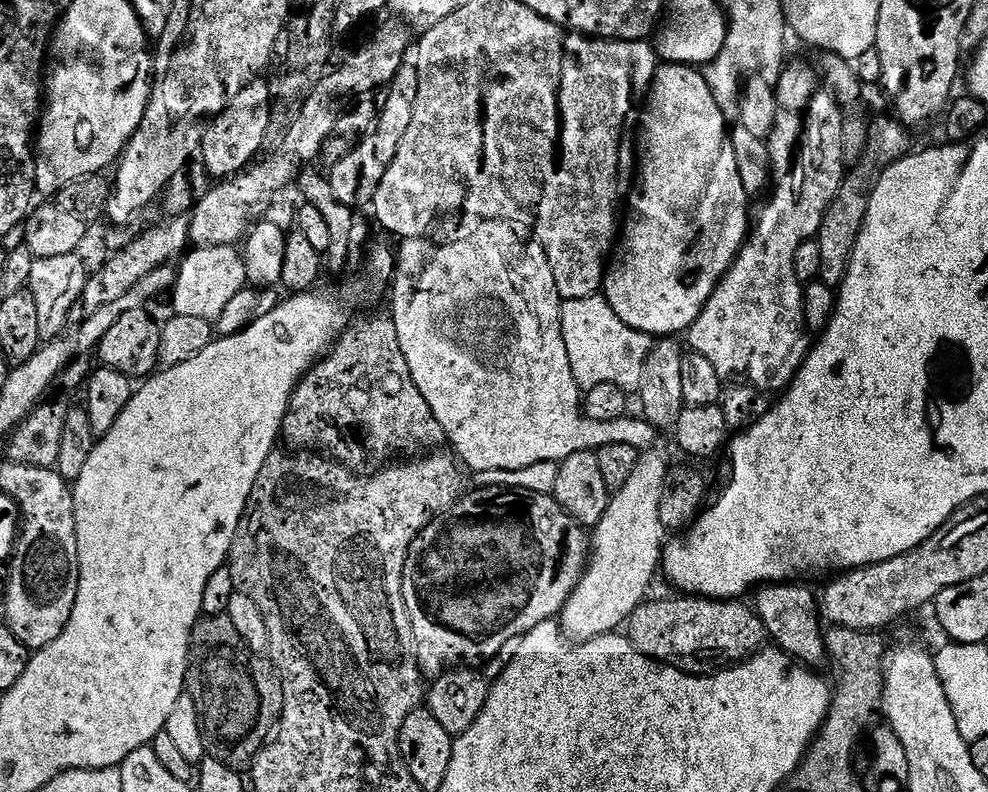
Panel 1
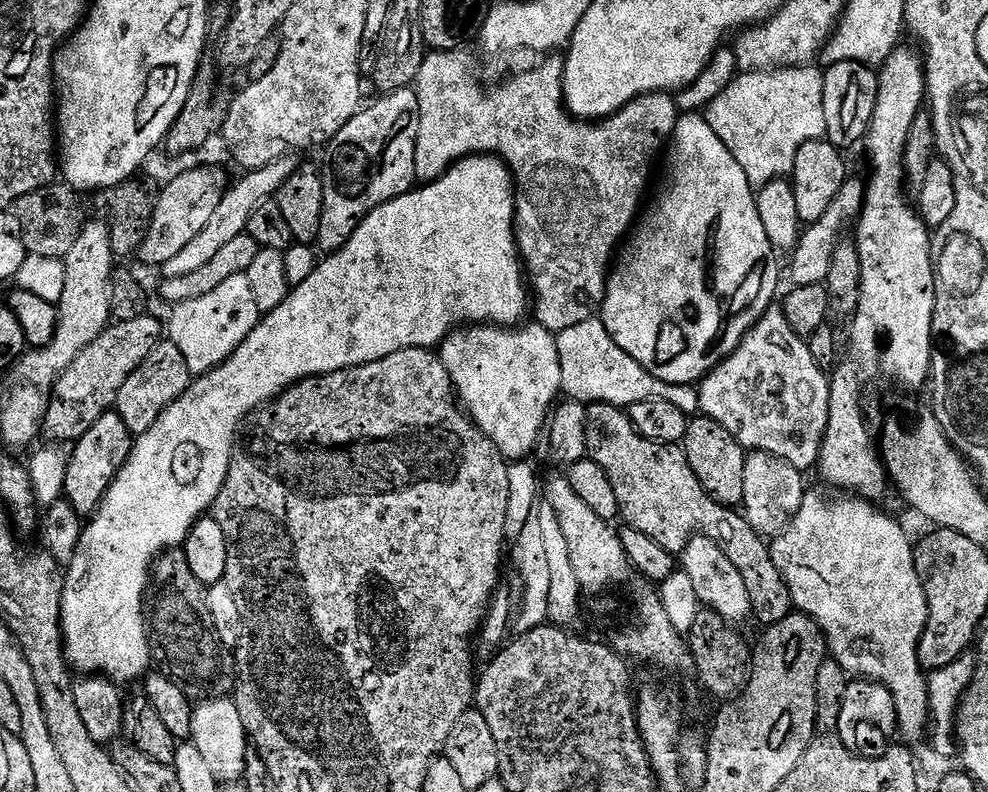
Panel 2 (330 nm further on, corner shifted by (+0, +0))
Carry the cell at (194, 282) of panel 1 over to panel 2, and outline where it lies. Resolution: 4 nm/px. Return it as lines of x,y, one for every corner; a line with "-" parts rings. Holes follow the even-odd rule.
234,274
234,278
226,278
226,282
210,290
210,294
190,298
190,302
175,305
171,312
172,317
166,320
167,339
178,346
193,377
203,376
226,362
226,358
246,342
262,319
247,274

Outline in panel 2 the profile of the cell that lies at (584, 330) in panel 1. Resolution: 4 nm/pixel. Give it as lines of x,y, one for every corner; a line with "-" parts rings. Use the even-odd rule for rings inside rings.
592,317
557,333
556,337
556,349
562,366
562,390
569,399
583,404
610,404
627,408
635,402
662,398
663,401
673,402
689,416
699,411
700,393
695,385
666,383
654,378
614,342
603,319

